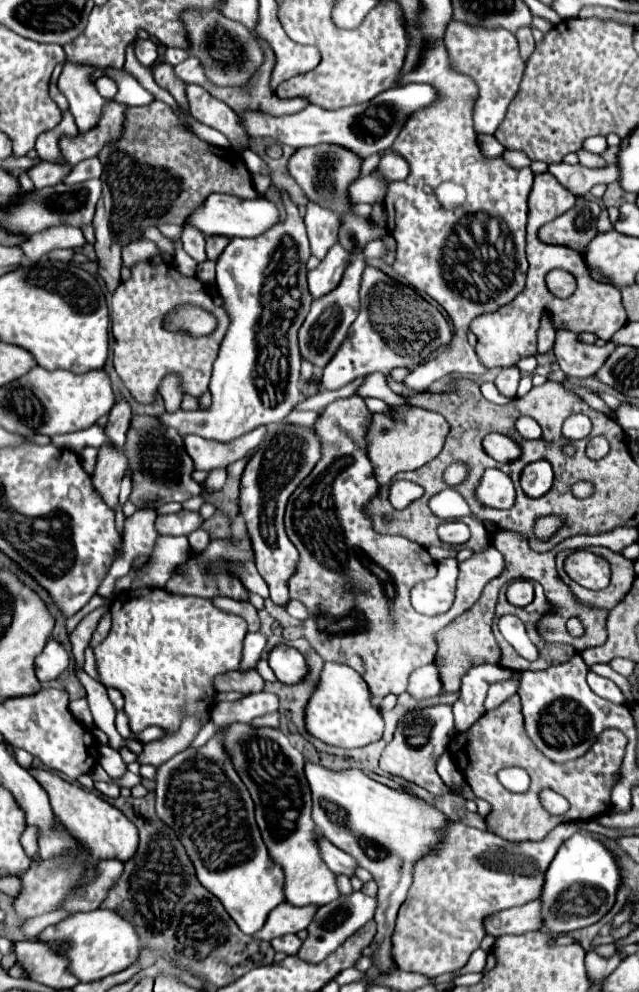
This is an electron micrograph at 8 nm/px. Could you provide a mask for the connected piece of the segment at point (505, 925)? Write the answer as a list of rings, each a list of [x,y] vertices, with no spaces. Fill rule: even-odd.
[[[529,901],[521,907],[511,907],[483,919],[487,935],[521,935],[527,931],[541,929],[541,917],[537,917],[537,901]]]

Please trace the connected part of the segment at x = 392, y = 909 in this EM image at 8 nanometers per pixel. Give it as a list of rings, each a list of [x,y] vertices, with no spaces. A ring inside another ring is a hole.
[[[307,761],[305,777],[313,797],[311,817],[321,835],[327,837],[341,851],[355,857],[355,861],[365,867],[379,885],[379,905],[375,911],[377,933],[369,947],[373,949],[373,967],[379,969],[379,975],[389,975],[397,969],[397,963],[393,959],[391,935],[395,927],[397,909],[405,901],[407,889],[411,885],[413,861],[417,861],[417,857],[423,857],[437,845],[447,819],[433,805],[409,793],[389,789],[363,775],[359,769],[349,767],[333,771],[323,767],[321,763]]]

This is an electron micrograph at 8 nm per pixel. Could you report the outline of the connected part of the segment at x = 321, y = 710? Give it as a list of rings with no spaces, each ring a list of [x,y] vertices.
[[[325,663],[319,683],[305,705],[305,729],[311,737],[331,747],[355,749],[365,747],[383,735],[383,719],[371,705],[371,693],[355,669],[343,663]]]

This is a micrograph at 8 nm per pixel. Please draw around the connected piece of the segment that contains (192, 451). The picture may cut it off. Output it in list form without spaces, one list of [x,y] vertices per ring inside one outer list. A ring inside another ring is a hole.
[[[257,427],[241,437],[237,437],[231,443],[219,443],[213,439],[203,439],[197,435],[187,435],[184,438],[184,445],[187,447],[189,457],[193,459],[196,470],[211,471],[215,467],[227,467],[233,461],[245,457],[251,449],[255,449],[263,437],[265,427]]]

